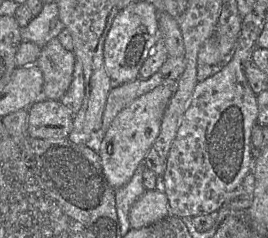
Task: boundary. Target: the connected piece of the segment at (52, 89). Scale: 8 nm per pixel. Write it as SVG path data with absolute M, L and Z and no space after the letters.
M57 38L50 40L40 52L36 64L43 74L42 97L60 101L67 92L73 78L75 55L73 51L66 50Z

